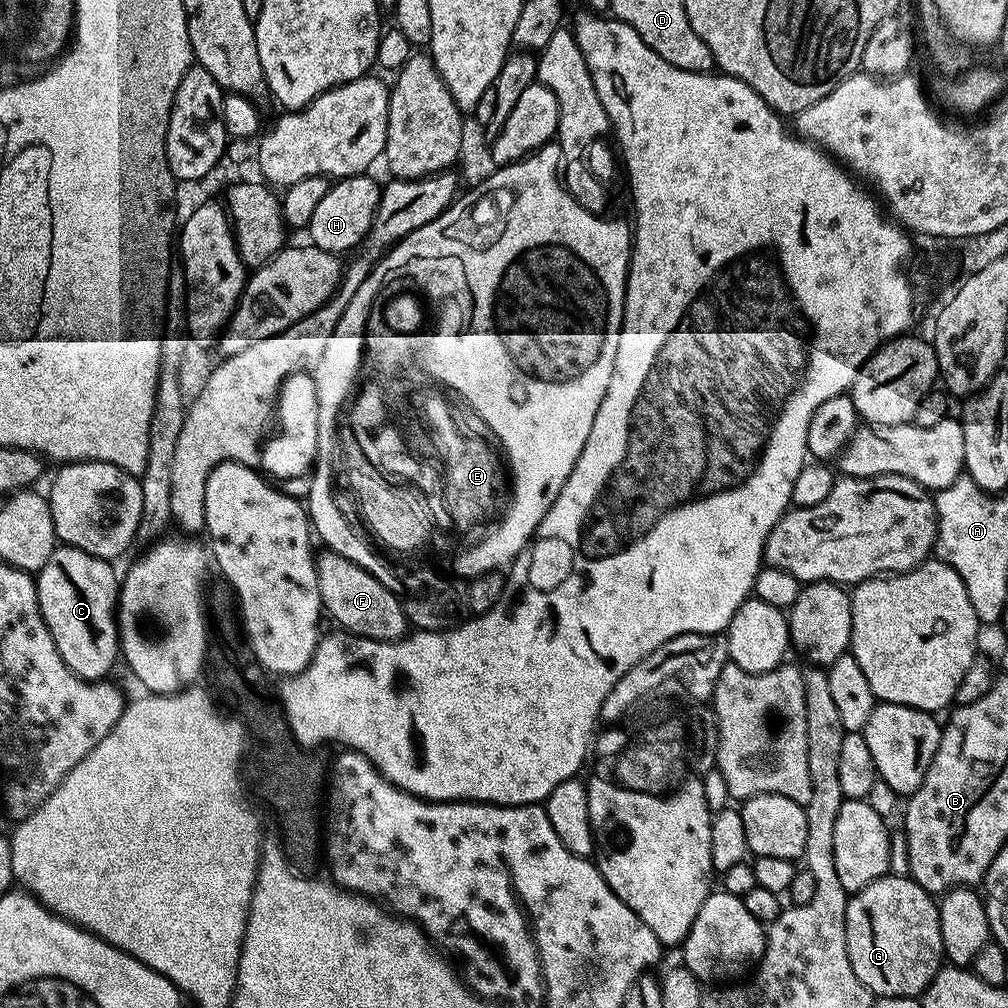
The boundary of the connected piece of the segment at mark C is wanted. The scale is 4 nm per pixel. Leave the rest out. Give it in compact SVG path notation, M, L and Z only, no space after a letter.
M58 546L35 577L40 613L54 638L62 662L84 680L103 680L120 656L116 622L118 572L107 560L74 547Z

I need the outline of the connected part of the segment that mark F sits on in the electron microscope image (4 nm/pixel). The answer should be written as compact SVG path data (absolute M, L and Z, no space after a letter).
M327 550L321 553L316 556L320 602L323 611L327 615L329 612L343 631L371 640L398 640L409 631L404 605L396 592L386 590L378 578L371 576L362 566L350 562L350 558L342 558L342 554Z

